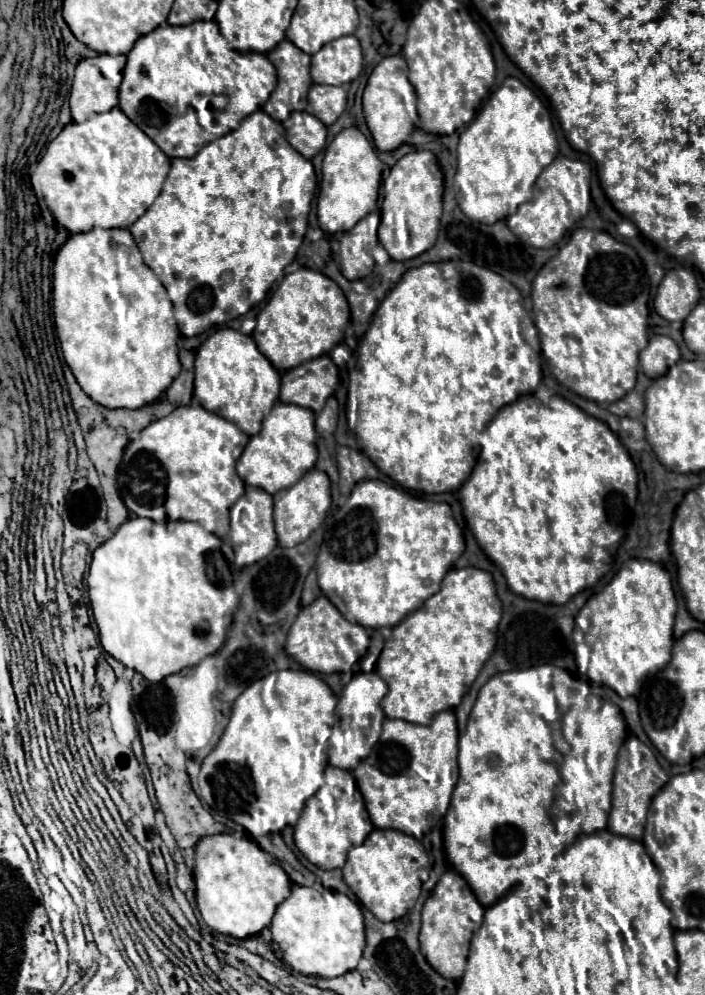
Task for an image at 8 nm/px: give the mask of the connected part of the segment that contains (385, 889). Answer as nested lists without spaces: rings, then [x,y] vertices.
[[[373,829],[363,845],[349,851],[343,879],[357,899],[379,919],[401,919],[417,901],[423,883],[429,878],[430,860],[422,843],[395,829]]]

